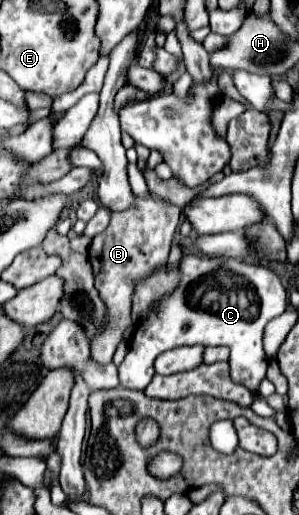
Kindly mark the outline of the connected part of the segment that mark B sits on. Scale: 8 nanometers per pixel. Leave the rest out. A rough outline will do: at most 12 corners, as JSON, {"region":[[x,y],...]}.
{"region":[[137,197],[93,237],[107,311],[93,363],[113,363],[133,325],[135,283],[167,263],[181,211]]}

